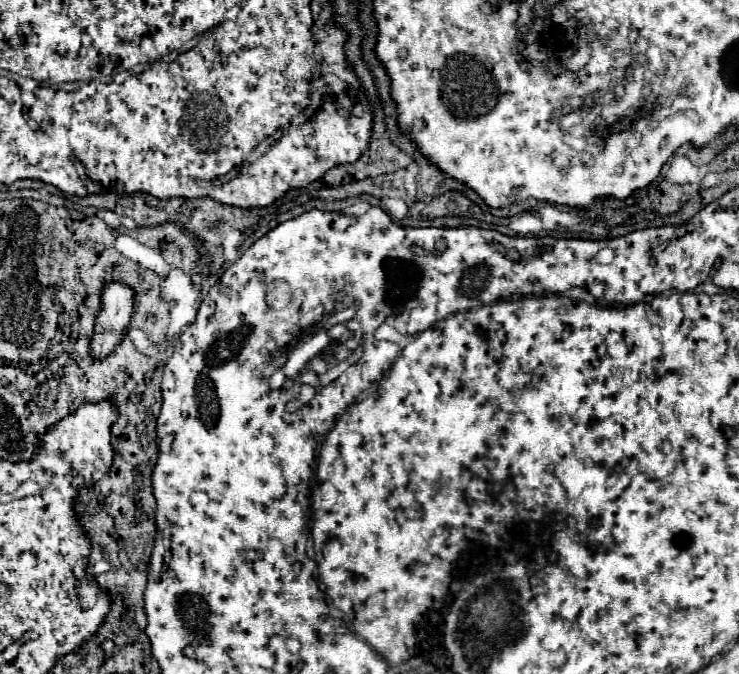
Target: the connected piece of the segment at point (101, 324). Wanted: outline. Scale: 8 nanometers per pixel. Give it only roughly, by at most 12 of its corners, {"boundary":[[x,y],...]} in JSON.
{"boundary":[[102,287],[90,339],[92,359],[120,345],[132,319],[134,289]]}

